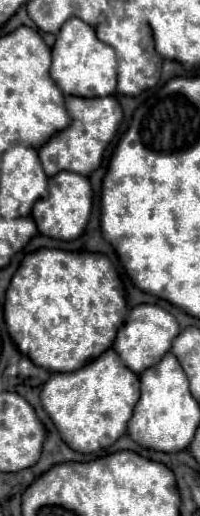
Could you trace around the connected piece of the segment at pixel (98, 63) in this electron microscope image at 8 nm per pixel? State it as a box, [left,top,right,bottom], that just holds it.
[50,18,118,98]

